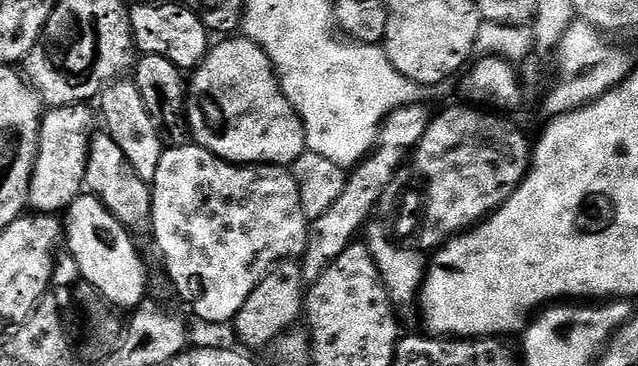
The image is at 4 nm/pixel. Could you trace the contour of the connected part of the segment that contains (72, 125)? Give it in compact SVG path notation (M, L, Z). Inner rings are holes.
M85 104L54 106L42 117L41 145L37 148L37 159L29 185L27 206L30 211L41 216L60 215L83 193L91 137L89 125L95 122L94 111L92 114L89 109Z

